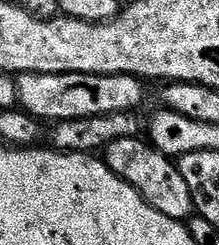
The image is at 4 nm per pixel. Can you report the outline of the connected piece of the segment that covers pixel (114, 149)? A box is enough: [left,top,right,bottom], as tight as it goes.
[105,137,197,222]

